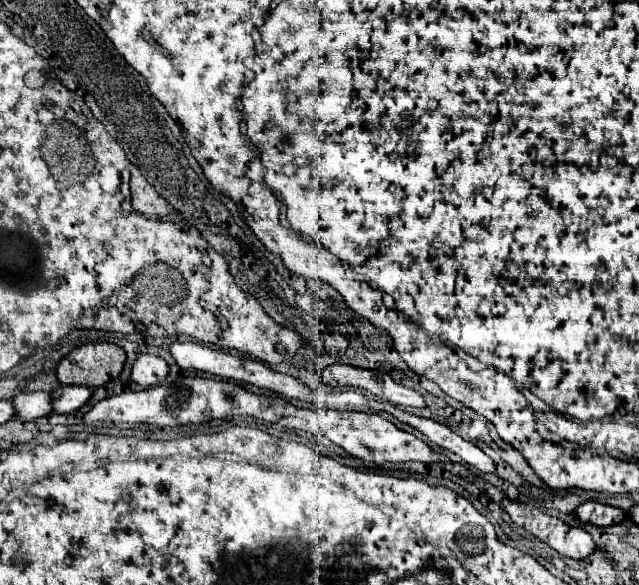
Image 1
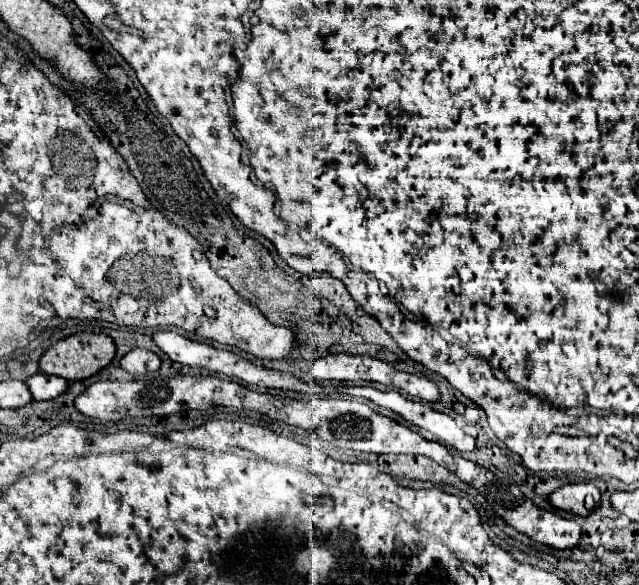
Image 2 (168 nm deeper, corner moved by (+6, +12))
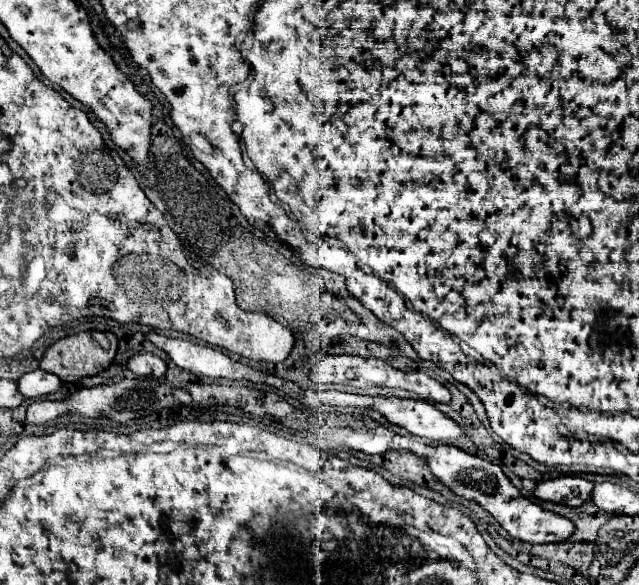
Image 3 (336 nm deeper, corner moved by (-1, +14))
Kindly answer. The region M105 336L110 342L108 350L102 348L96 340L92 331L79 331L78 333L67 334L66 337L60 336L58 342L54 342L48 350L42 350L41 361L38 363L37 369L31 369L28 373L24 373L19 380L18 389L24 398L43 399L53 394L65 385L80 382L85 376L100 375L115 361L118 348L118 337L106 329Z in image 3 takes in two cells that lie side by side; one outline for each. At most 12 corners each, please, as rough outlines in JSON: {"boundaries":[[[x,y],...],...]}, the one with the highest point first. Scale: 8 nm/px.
{"boundaries":[[[92,331],[60,336],[40,369],[65,385],[100,375],[113,364],[118,337],[104,332],[108,350]],[[39,366],[17,383],[26,399],[43,399],[65,386]]]}

